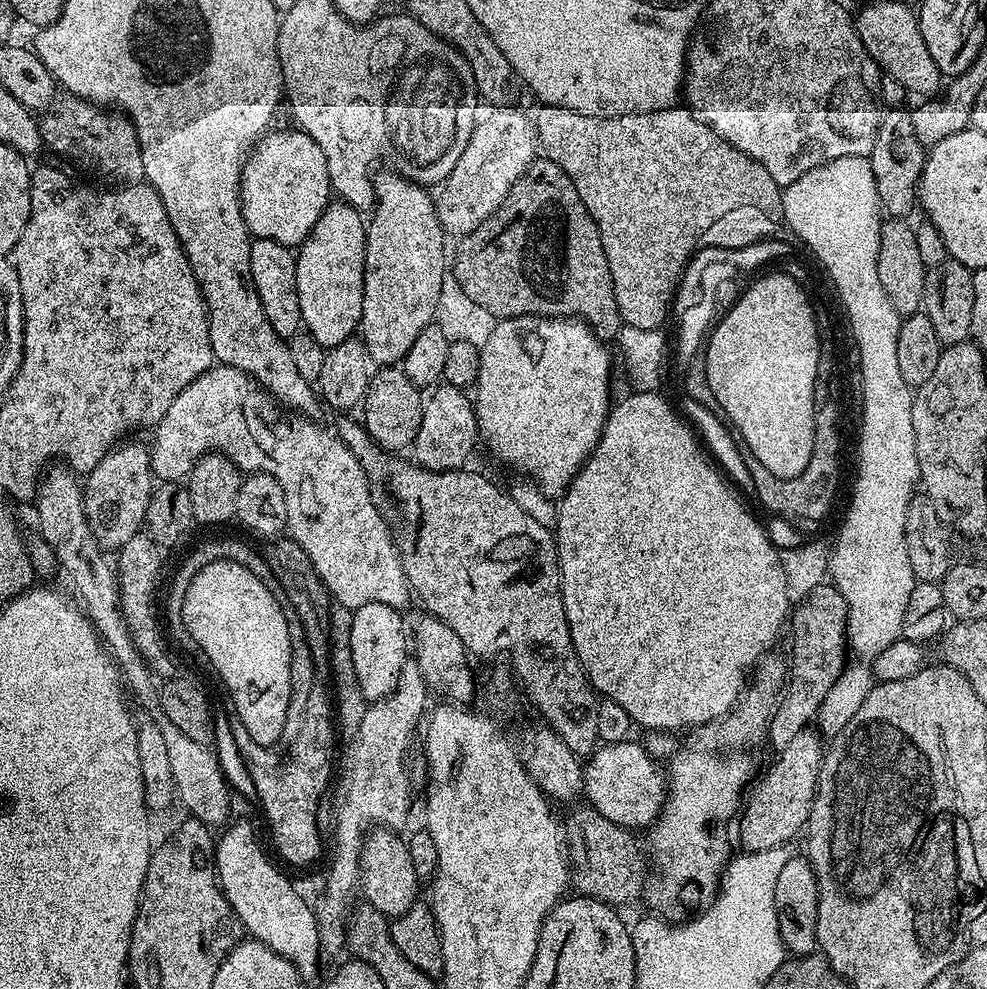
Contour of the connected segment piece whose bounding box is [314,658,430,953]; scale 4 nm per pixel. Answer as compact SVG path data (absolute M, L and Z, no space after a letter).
M405 659L404 665L402 666L402 670L400 671L400 677L398 678L398 682L396 683L396 688L391 694L389 694L389 696L383 696L380 700L374 700L369 703L368 709L366 710L366 714L364 717L362 717L362 726L358 726L356 737L354 737L354 739L352 739L352 741L347 745L348 749L346 749L344 752L344 761L339 761L338 776L340 772L340 781L336 780L334 784L335 788L338 790L338 800L334 807L335 810L338 812L338 832L334 836L334 842L336 842L337 846L340 847L340 853L338 853L337 856L334 857L332 860L332 869L330 869L328 872L328 881L326 881L324 884L324 893L321 894L320 901L315 901L314 904L316 920L320 924L320 946L325 953L336 952L339 950L340 947L342 949L345 947L346 922L344 924L344 919L346 919L346 921L349 919L350 913L353 911L354 908L354 905L352 906L352 903L355 902L356 896L358 900L358 889L360 887L360 857L359 855L357 855L357 853L359 853L360 849L364 847L364 838L366 833L373 826L400 830L403 829L403 824L406 823L408 820L408 811L410 811L412 808L412 784L410 781L408 781L408 747L410 747L412 744L412 735L415 734L416 727L418 727L419 724L421 727L422 721L425 719L426 709L429 707L428 696L430 697L430 689L427 682L424 681L424 679L422 678L422 670L418 670L418 666L416 665L415 659Z

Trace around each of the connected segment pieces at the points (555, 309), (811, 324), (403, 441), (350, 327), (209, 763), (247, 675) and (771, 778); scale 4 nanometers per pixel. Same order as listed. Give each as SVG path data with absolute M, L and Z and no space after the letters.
M537 158L532 161L532 165L514 182L510 194L498 206L498 210L478 230L474 230L469 236L463 237L459 241L460 249L456 252L456 280L460 283L460 288L477 304L480 308L485 308L487 315L492 318L507 318L509 316L554 316L557 318L575 318L584 321L593 332L605 342L615 341L619 337L622 327L620 312L616 309L616 299L614 298L614 282L610 278L610 266L606 262L606 250L602 250L602 238L598 234L598 226L594 218L590 218L590 210L578 198L578 190L574 190L574 182L552 160L547 158Z
M777 270L773 276L763 276L753 279L752 283L744 289L743 294L736 299L736 305L716 321L710 335L707 337L706 378L709 379L710 388L714 390L715 397L718 398L721 413L726 417L727 423L740 436L741 434L744 435L744 440L742 438L743 447L749 448L754 454L754 458L758 458L758 462L762 462L762 466L766 466L766 470L770 474L774 474L779 480L789 480L798 474L802 474L802 470L806 470L806 462L810 462L810 454L814 450L815 380L818 374L822 333L816 328L813 301L810 299L809 293L804 293L806 291L805 285L796 282L794 278L788 276L783 270Z
M381 367L371 373L362 401L362 423L370 438L384 451L396 454L401 451L399 448L411 449L418 434L418 426L422 426L424 402L421 389L416 388L410 378L406 378L403 367Z
M330 202L314 224L314 230L296 252L296 289L303 327L307 335L327 350L346 342L359 329L364 293L364 237L366 220L357 208Z
M167 716L157 725L168 749L176 793L179 801L188 808L191 817L209 826L225 825L232 810L233 791L225 778L215 749L207 744L195 742L182 734L178 726Z
M229 560L210 562L210 566L204 566L199 570L183 590L184 605L180 608L180 616L184 619L183 631L206 652L219 683L221 680L228 687L228 692L232 695L232 704L236 707L234 716L238 724L240 719L239 727L246 734L250 734L254 742L275 745L293 707L294 653L290 650L290 630L286 626L286 614L282 614L282 606L278 606L274 594L270 594L270 590L266 590L266 586L258 582L253 569Z
M805 730L795 734L785 748L775 753L776 761L761 776L759 773L751 781L746 792L746 803L738 816L738 844L739 847L741 844L744 852L765 852L771 848L785 847L799 832L801 835L805 831L814 802L816 783L820 777L822 759L821 737L813 732Z

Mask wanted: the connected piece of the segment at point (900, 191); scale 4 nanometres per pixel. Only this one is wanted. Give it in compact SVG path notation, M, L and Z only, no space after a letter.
M900 106L889 107L883 113L870 157L881 209L892 218L907 217L907 212L912 207L917 207L920 171L924 169L926 155L925 145L921 144L920 139L914 134L911 111L903 110Z

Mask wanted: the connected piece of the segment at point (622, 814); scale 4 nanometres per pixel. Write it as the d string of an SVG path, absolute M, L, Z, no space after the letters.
M629 738L613 744L601 743L587 757L583 769L584 796L602 818L610 818L610 822L629 830L644 830L656 822L666 795L666 776L640 742Z

